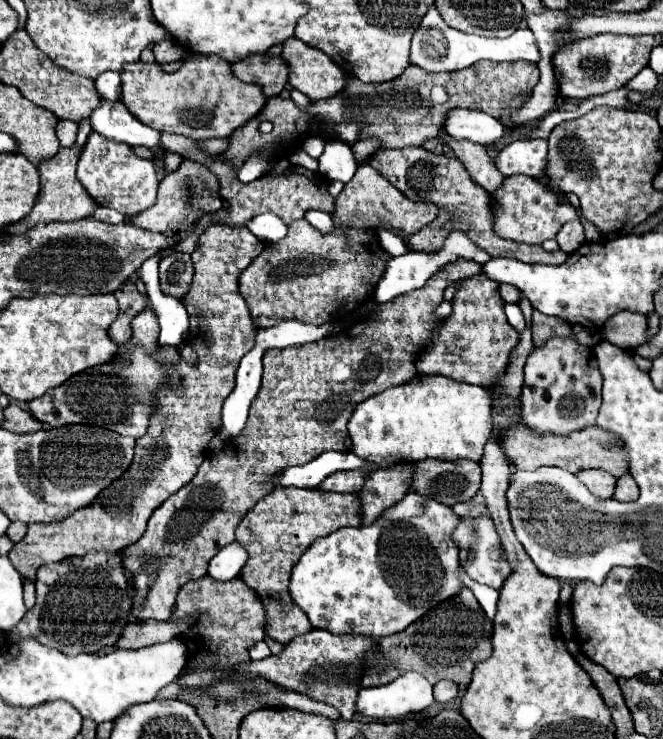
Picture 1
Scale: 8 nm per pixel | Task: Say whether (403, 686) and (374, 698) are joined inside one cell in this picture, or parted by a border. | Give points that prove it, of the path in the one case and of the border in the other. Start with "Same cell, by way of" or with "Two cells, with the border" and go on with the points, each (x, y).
Same cell, by way of (388, 696)

